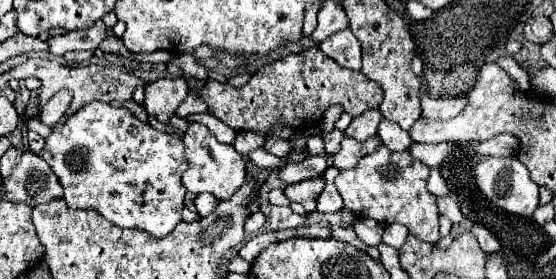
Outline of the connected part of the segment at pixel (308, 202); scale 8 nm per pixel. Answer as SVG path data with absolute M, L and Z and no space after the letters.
M321 176L321 178L315 178L315 180L303 180L295 186L287 186L285 194L291 202L299 202L307 212L313 212L317 196L321 194L323 186L325 186L325 180Z

